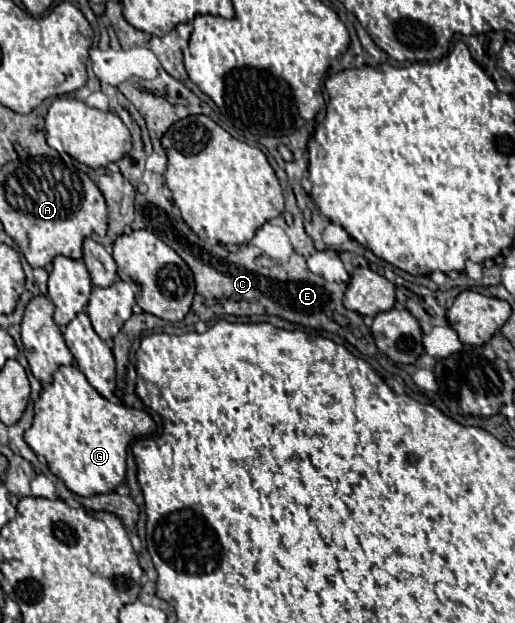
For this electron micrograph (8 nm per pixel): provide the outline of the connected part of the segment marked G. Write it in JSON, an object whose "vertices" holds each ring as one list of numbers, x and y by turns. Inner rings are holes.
{"vertices":[[68,365,60,367,54,373,54,381,40,391,34,403,34,421,24,433,24,441,46,459,50,471,60,477,72,493,90,497,110,493,124,481,128,445,155,430,156,423,146,411,110,403,86,381,76,365]]}

